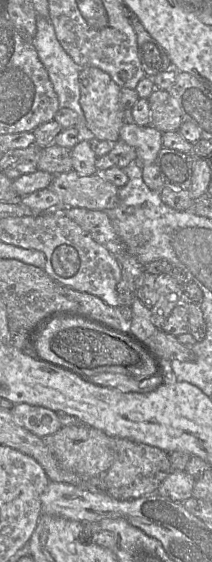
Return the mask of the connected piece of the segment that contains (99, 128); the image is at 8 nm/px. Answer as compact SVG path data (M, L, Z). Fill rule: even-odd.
M83 67L79 73L80 105L87 132L99 140L115 143L125 124L119 103L121 88L109 74L97 67Z

